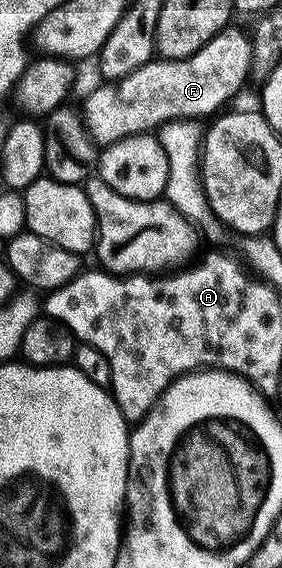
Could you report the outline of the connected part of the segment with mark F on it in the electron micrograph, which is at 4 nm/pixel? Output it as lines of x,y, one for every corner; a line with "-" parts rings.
234,27
223,28
188,58
155,58
120,81
103,83
103,88
96,89
80,108
94,143
105,146
141,132
153,133
171,120
213,117
226,106
221,104
228,103
241,90
250,75
254,44

